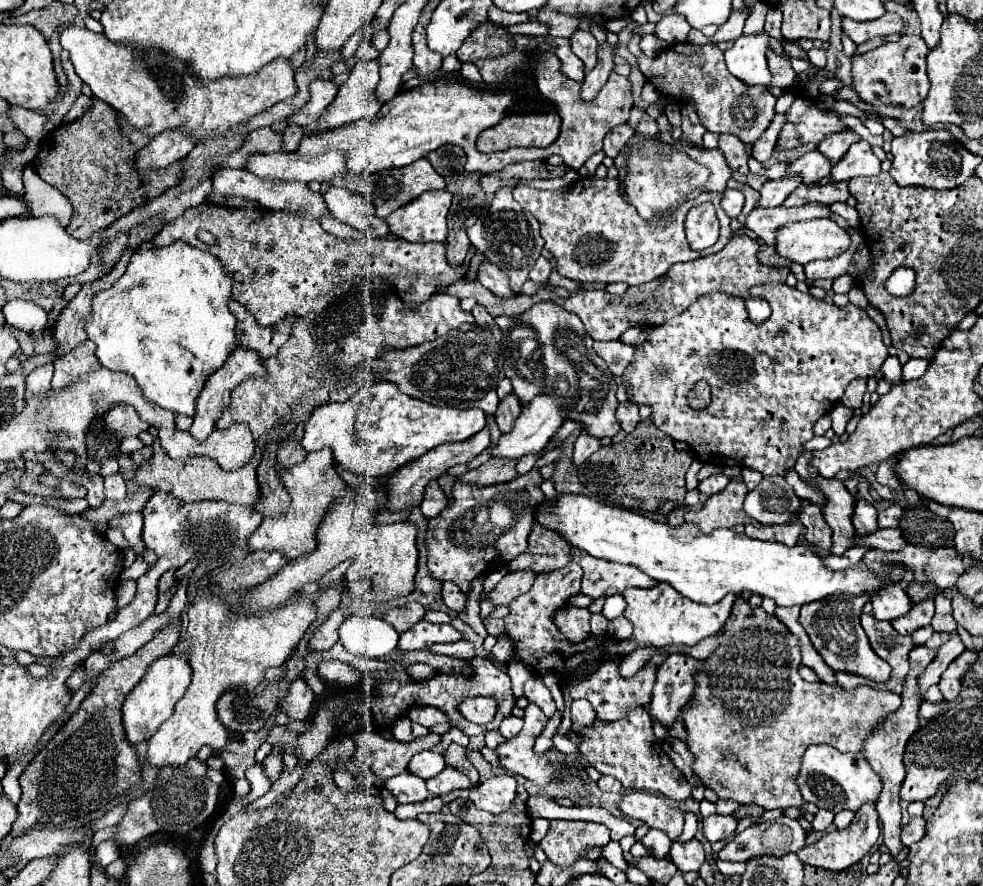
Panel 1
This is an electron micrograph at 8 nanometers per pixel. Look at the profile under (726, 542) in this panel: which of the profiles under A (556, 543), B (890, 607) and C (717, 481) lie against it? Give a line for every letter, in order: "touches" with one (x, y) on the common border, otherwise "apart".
A: touches (556, 530)
B: touches (884, 588)
C: apart

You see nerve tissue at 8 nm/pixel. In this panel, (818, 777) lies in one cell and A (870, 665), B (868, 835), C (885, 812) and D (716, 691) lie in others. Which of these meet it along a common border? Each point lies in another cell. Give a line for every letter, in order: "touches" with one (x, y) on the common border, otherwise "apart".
A: apart
B: touches (864, 803)
C: touches (875, 773)
D: touches (803, 754)

